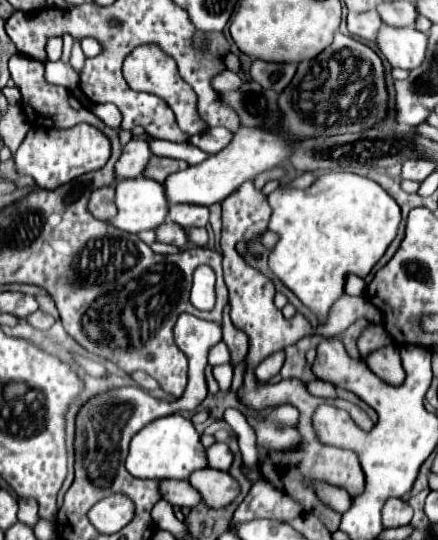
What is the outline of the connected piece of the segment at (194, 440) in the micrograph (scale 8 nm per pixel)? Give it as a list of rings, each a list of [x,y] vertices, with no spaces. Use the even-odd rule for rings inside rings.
[[[171,414],[147,424],[147,428],[133,436],[127,456],[127,470],[137,478],[189,480],[195,470],[203,470],[207,466],[207,452],[201,444],[201,436],[193,428],[191,420],[183,418],[181,414]]]

